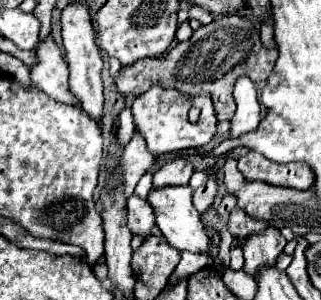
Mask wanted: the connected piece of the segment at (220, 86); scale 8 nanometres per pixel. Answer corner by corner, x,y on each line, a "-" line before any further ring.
221,16
211,24
201,26
185,42
177,42
167,54
159,58
147,58
135,62
133,66
121,68
117,78
117,88
125,98
137,98
145,94
153,84
161,88
177,88
185,96
209,94
215,106
215,116
219,120
229,120
235,110
233,86
237,78
247,76
249,80
265,82
271,74
273,62
277,60
277,50
265,50
259,40
259,30
243,16

